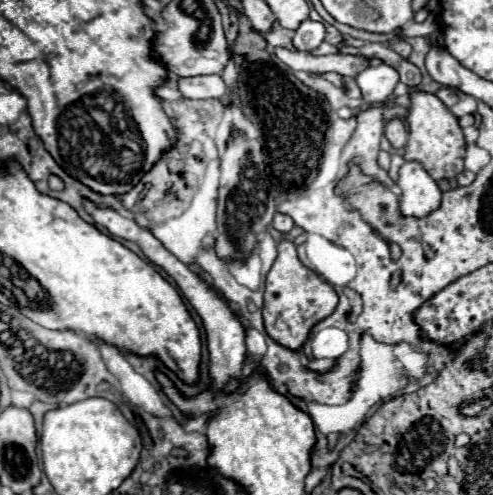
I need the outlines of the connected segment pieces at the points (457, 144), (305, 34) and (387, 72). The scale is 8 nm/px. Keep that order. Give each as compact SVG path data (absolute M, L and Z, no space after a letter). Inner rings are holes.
M413 92L407 124L409 124L409 140L405 160L417 160L433 180L455 180L457 174L463 172L465 148L467 148L457 116L453 116L451 110L445 108L445 104L435 94Z
M307 20L299 26L299 30L295 30L293 46L295 46L295 50L301 50L301 52L313 52L321 46L323 38L325 38L323 24Z
M379 64L379 66L365 68L355 80L363 92L363 100L367 104L373 104L373 102L381 102L393 94L393 90L399 82L399 74L389 64Z

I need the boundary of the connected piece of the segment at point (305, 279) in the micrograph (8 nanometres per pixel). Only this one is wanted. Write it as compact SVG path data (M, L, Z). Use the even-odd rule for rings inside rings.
M281 240L277 248L279 248L277 260L271 266L265 282L265 306L263 306L265 332L277 344L293 352L301 352L305 342L309 340L311 328L337 308L339 296L329 282L325 282L319 274L301 264L293 242Z

